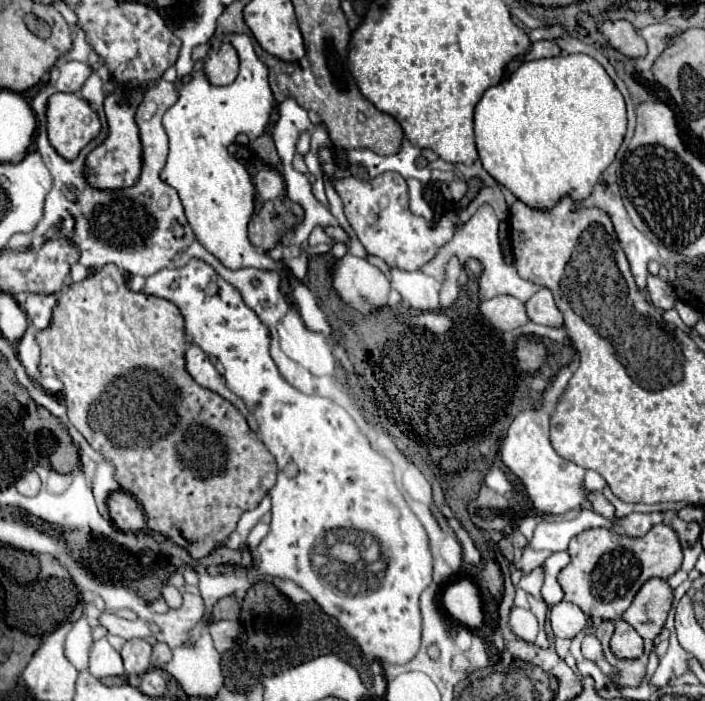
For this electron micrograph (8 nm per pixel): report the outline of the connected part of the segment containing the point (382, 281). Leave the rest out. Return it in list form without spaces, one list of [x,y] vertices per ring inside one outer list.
[[[352,254],[336,263],[334,288],[340,298],[362,314],[372,308],[386,306],[388,296],[400,296],[391,286],[391,280],[366,260],[358,260]]]

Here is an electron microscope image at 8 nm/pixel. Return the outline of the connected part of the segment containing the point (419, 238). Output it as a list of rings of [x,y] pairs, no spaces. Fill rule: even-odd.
[[[386,172],[372,182],[362,182],[358,178],[344,178],[334,182],[336,192],[344,200],[344,210],[350,226],[356,236],[364,244],[366,252],[382,258],[390,268],[414,272],[420,270],[426,262],[430,262],[438,250],[452,240],[456,232],[456,222],[460,216],[460,208],[446,210],[438,220],[438,232],[432,222],[426,218],[418,218],[408,208],[408,186],[406,180],[396,172]]]

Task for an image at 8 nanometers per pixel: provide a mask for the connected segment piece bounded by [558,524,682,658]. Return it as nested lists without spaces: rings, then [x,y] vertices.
[[[656,524],[640,538],[620,536],[612,528],[588,528],[570,540],[568,554],[570,564],[558,576],[564,588],[564,600],[576,604],[590,618],[614,620],[616,632],[610,640],[612,654],[618,658],[640,658],[642,638],[630,624],[622,622],[622,614],[648,578],[658,576],[668,580],[680,568],[682,548],[678,534],[666,524]]]

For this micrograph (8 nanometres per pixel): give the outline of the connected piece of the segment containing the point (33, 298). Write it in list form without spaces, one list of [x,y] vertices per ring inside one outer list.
[[[28,294],[24,310],[28,314],[28,318],[32,320],[36,330],[44,330],[50,326],[52,322],[52,308],[56,306],[58,296],[36,296],[36,294]]]

